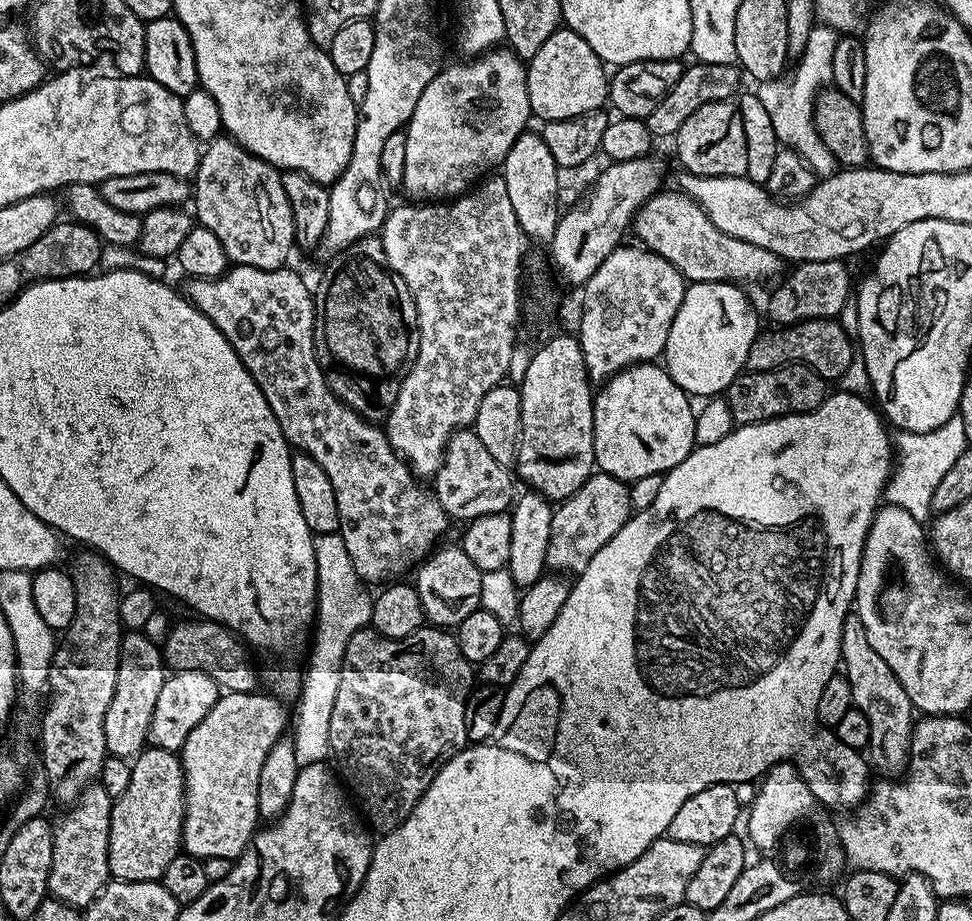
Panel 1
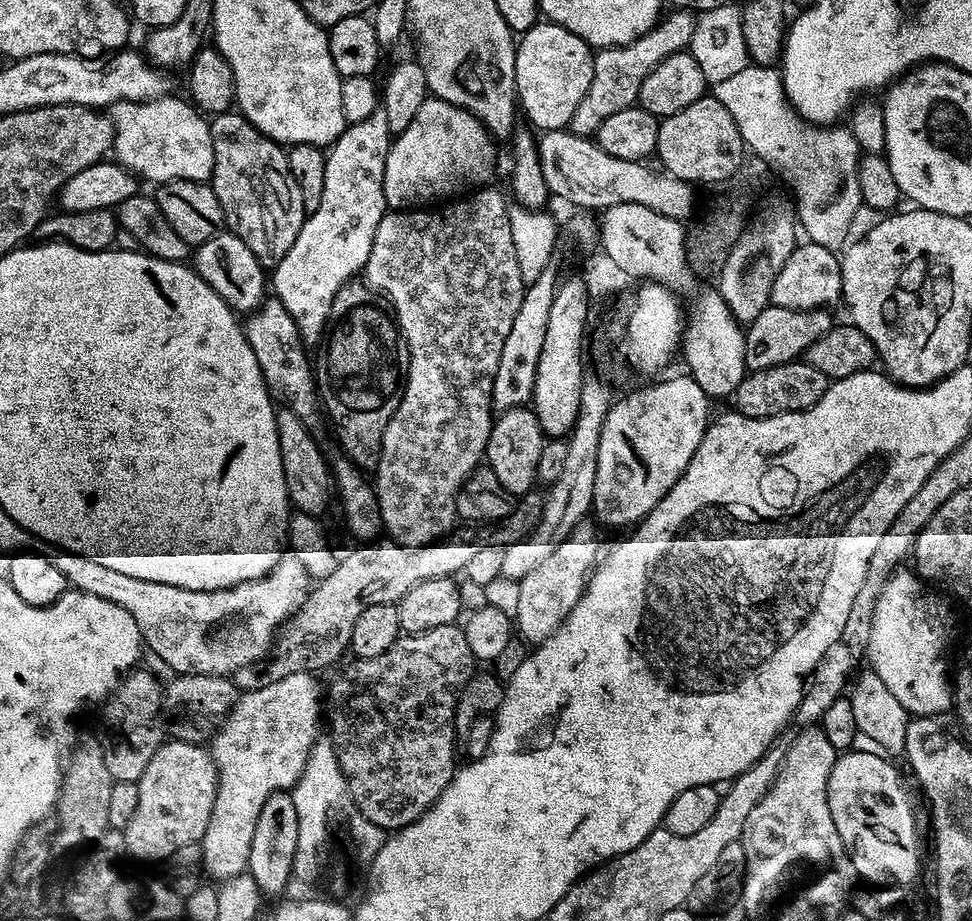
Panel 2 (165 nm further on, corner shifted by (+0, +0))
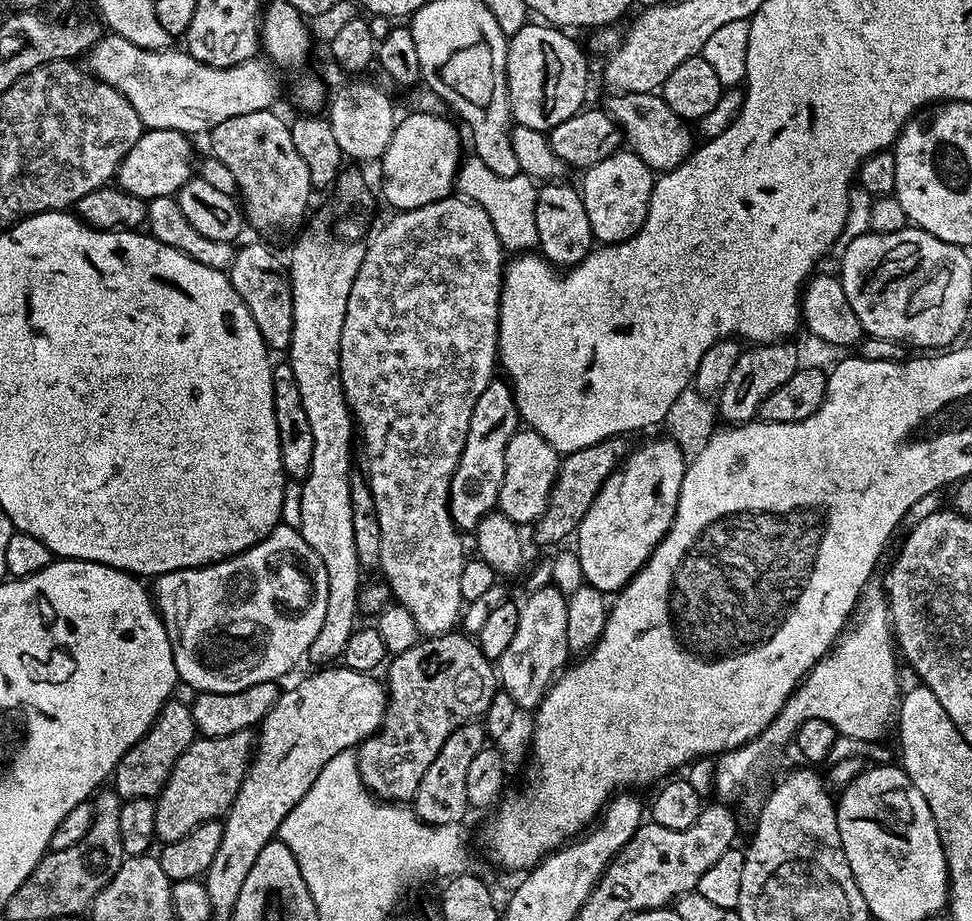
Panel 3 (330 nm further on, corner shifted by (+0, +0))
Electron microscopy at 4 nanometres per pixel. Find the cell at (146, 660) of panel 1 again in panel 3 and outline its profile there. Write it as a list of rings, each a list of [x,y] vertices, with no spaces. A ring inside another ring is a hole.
[[[173,698],[164,705],[152,728],[136,745],[118,762],[114,773],[116,780],[115,795],[121,801],[148,800],[159,796],[164,783],[170,778],[178,758],[197,739],[196,723],[192,717],[191,707],[179,698]]]

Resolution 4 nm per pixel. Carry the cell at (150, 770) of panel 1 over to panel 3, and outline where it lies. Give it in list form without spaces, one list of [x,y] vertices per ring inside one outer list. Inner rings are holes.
[[[251,731],[215,738],[197,738],[178,758],[170,778],[154,800],[152,828],[160,842],[169,844],[207,820],[220,820],[234,802],[254,755]]]

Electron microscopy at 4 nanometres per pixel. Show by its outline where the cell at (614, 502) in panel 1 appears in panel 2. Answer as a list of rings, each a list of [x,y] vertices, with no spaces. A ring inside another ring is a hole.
[[[579,523],[560,545],[554,546],[553,553],[537,569],[519,580],[519,605],[514,628],[521,641],[532,646],[542,645],[567,622],[570,610],[574,610],[582,598],[588,587],[588,577],[598,563],[596,531],[595,523]]]

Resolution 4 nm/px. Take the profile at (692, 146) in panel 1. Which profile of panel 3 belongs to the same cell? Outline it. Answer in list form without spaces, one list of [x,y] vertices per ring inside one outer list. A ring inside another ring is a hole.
[[[623,92],[612,94],[606,105],[606,111],[612,121],[620,127],[627,147],[646,162],[653,173],[663,174],[676,168],[694,150],[692,144],[693,129],[670,106],[664,104],[663,95],[656,92],[632,93]],[[688,128],[691,128],[688,129]]]

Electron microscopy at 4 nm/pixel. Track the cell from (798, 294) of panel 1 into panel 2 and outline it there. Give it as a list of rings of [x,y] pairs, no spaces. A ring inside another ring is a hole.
[[[771,305],[747,325],[744,332],[745,369],[749,373],[761,372],[770,366],[791,364],[799,361],[807,353],[808,348],[822,338],[834,326],[831,311],[816,309],[784,309]]]

